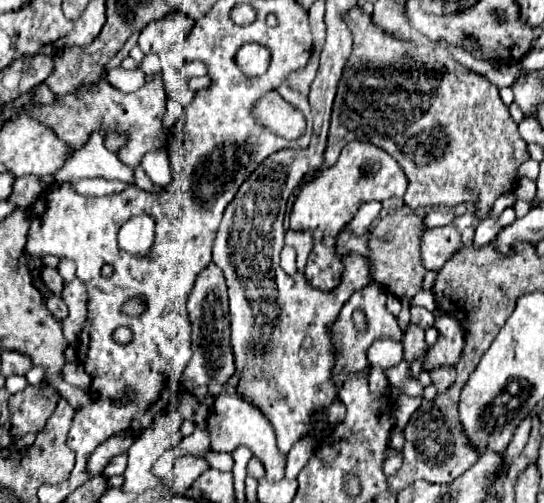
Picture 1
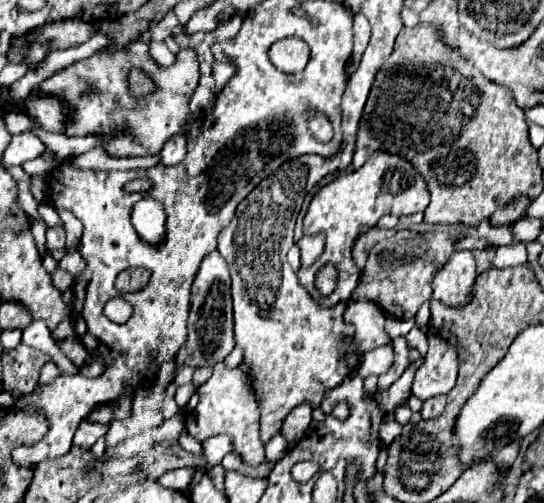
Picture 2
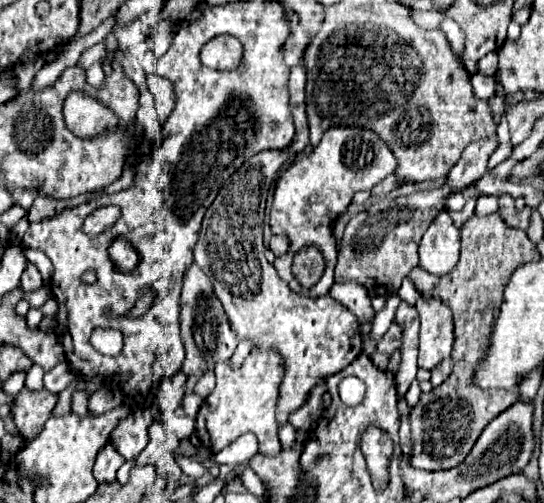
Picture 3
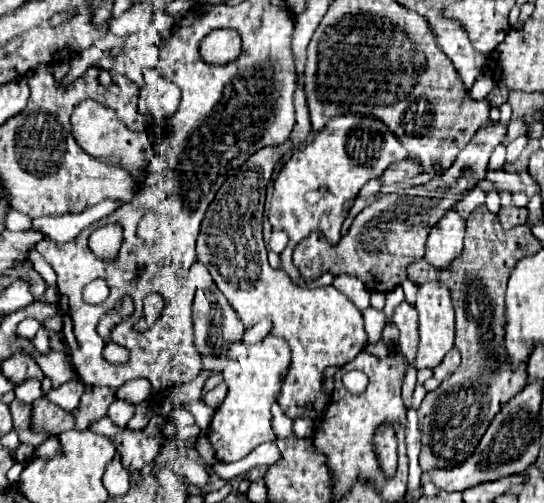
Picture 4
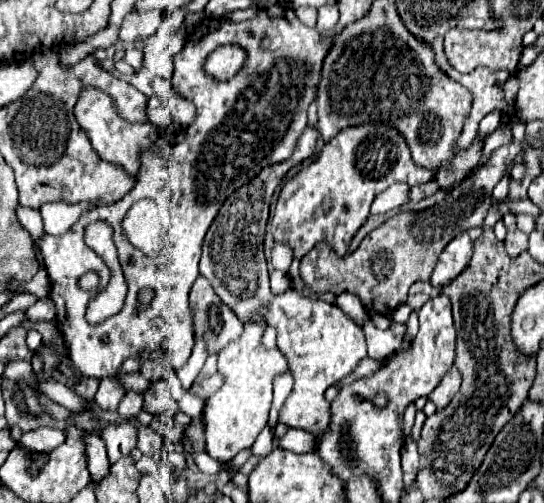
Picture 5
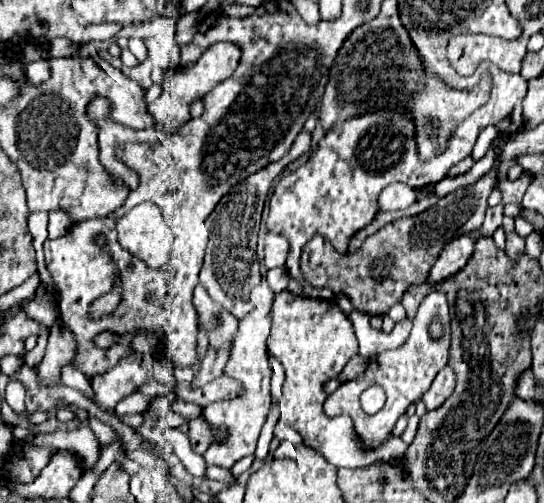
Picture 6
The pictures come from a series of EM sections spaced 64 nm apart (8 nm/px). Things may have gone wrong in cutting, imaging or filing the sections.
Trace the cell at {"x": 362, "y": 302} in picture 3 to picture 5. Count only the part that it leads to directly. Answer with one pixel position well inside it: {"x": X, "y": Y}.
{"x": 348, "y": 303}

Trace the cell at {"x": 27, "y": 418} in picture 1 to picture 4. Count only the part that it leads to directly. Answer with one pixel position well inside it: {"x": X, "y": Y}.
{"x": 47, "y": 416}

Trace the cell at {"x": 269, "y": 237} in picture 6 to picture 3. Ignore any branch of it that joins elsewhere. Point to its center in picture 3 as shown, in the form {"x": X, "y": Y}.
{"x": 279, "y": 244}

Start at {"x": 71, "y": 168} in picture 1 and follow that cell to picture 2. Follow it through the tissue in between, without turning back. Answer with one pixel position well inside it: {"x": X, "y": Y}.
{"x": 66, "y": 149}

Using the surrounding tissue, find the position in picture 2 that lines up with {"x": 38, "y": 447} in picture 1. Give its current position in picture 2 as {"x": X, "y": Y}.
{"x": 20, "y": 406}

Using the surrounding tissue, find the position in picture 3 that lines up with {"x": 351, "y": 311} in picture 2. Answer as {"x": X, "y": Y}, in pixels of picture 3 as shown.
{"x": 339, "y": 292}

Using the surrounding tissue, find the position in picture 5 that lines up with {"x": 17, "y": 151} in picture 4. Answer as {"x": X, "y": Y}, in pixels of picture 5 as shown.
{"x": 18, "y": 136}

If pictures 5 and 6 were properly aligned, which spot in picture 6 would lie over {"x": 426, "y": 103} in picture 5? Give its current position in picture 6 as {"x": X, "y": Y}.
{"x": 428, "y": 102}

